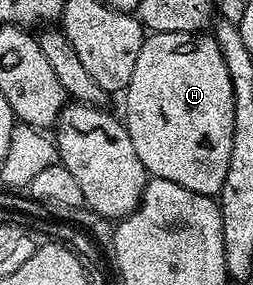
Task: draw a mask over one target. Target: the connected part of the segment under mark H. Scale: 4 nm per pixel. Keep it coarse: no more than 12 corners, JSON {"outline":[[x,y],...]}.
{"outline":[[210,33],[142,40],[124,92],[153,178],[217,196],[234,94]]}

